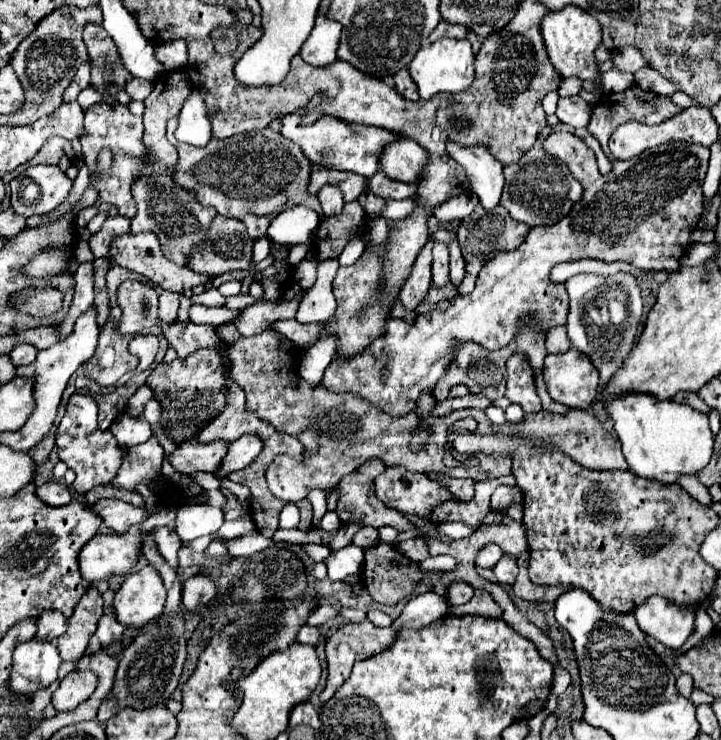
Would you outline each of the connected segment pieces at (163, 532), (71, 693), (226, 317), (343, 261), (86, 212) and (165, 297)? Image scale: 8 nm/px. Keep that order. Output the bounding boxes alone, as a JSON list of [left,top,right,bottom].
[[150,526,182,568],[52,672,98,712],[190,304,238,324],[338,236,365,266],[76,206,98,228],[158,289,180,324]]

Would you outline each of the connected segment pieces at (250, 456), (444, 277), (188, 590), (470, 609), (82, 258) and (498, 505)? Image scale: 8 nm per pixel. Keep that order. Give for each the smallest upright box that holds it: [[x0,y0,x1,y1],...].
[[214,436,262,478],[432,242,450,288],[182,576,216,614],[448,590,502,618],[74,240,94,264],[492,486,522,512]]

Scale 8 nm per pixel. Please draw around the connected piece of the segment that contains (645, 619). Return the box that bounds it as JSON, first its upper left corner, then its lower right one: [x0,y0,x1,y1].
[634,596,696,650]

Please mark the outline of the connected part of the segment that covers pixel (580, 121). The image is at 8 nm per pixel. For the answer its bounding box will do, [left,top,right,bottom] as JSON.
[556,96,592,128]

